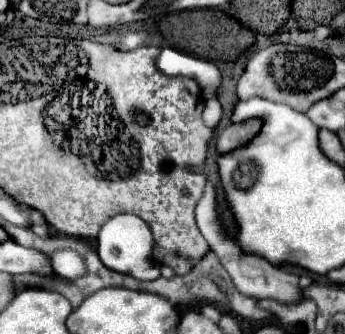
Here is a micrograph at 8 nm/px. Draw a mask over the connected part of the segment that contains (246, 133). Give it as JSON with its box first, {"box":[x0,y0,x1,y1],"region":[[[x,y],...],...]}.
{"box":[218,120,262,154],"region":[[[246,120],[240,124],[230,124],[220,136],[218,136],[218,152],[226,154],[232,152],[234,148],[240,148],[248,144],[262,128],[262,120]]]}

